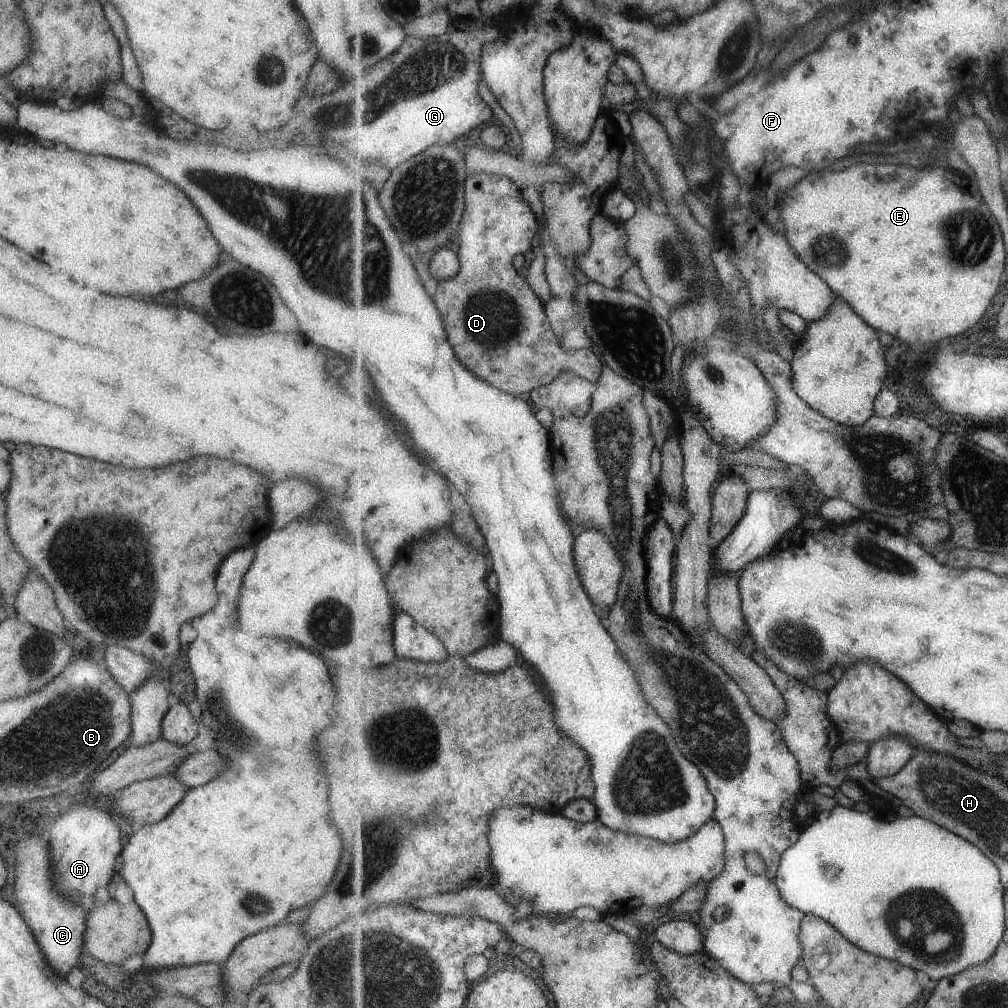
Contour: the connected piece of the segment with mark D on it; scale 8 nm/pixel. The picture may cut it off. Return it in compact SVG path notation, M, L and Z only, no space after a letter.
M473 174L466 179L466 207L461 232L458 234L458 255L461 270L455 278L438 280L434 301L445 321L449 342L457 353L457 358L475 374L513 396L521 392L530 392L555 382L559 374L573 372L589 382L597 382L601 378L603 359L591 350L583 348L575 352L563 350L557 333L553 330L545 304L532 283L519 276L514 260L517 254L529 252L536 245L537 234L540 233L540 222L525 202L521 188L515 180L497 174Z

